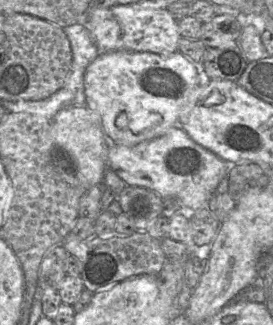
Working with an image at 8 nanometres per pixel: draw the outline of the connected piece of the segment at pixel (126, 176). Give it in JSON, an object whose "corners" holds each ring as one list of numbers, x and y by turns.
{"corners":[[176,125,163,135,135,146,111,146,108,152,108,168,127,186,148,188,163,199,175,198,183,208,196,211,206,207,226,175,228,164,196,143,181,126]]}

